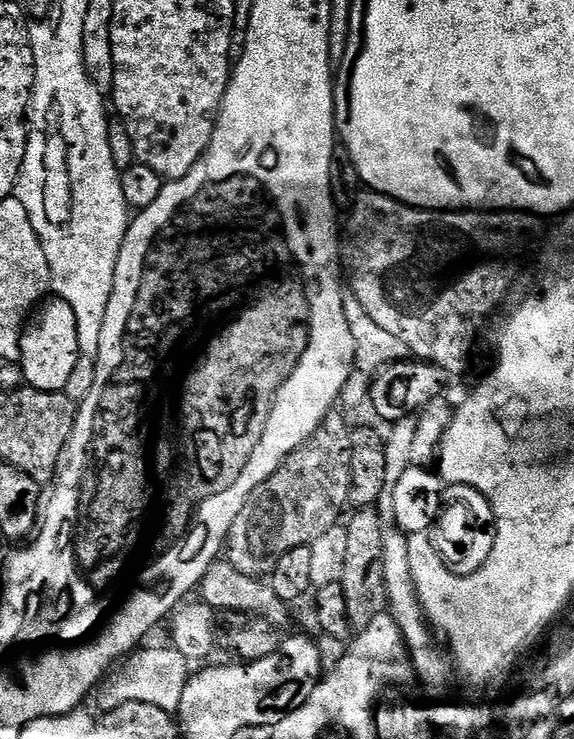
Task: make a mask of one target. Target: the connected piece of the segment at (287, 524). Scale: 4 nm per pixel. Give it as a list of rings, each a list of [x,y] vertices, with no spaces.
[[[340,410],[329,412],[323,424],[320,425],[320,429],[302,446],[298,446],[298,450],[294,450],[290,453],[289,456],[280,463],[278,470],[274,470],[274,474],[270,474],[270,478],[266,478],[266,482],[262,482],[250,494],[246,506],[242,506],[238,518],[234,518],[232,528],[228,532],[228,539],[226,541],[226,559],[228,563],[234,566],[234,570],[242,570],[242,574],[255,576],[257,578],[271,577],[274,566],[278,566],[278,561],[286,554],[290,554],[290,550],[298,550],[299,548],[311,546],[321,534],[326,534],[326,530],[330,530],[336,524],[341,523],[342,517],[340,517],[340,515],[343,514],[344,508],[347,509],[349,507],[348,491],[350,490],[350,470],[352,469],[352,433],[350,431],[350,424],[344,421],[343,414],[345,415],[345,413]]]

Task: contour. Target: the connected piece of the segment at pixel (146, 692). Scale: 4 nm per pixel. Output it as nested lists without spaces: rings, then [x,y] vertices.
[[[144,646],[133,651],[115,671],[104,677],[94,701],[101,713],[113,712],[118,706],[126,706],[126,702],[146,702],[146,706],[158,706],[158,710],[176,714],[179,713],[182,690],[186,690],[189,675],[190,661],[176,648]]]

